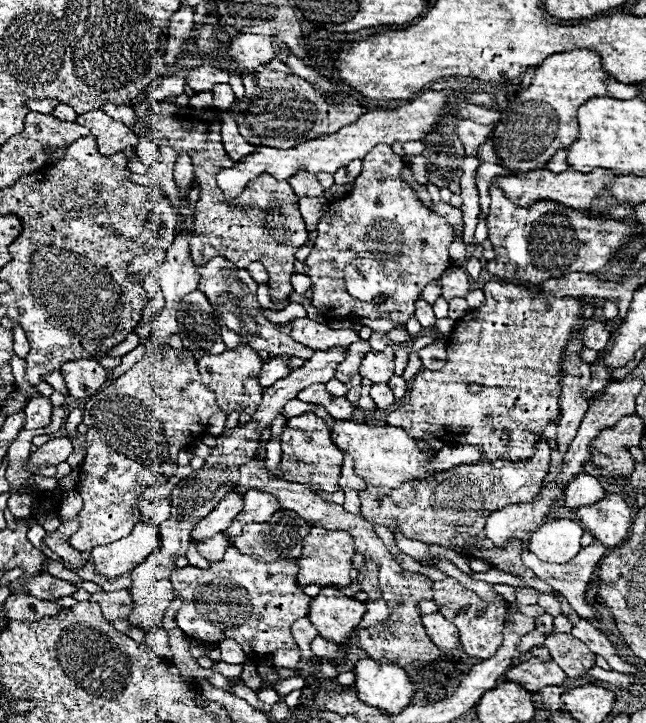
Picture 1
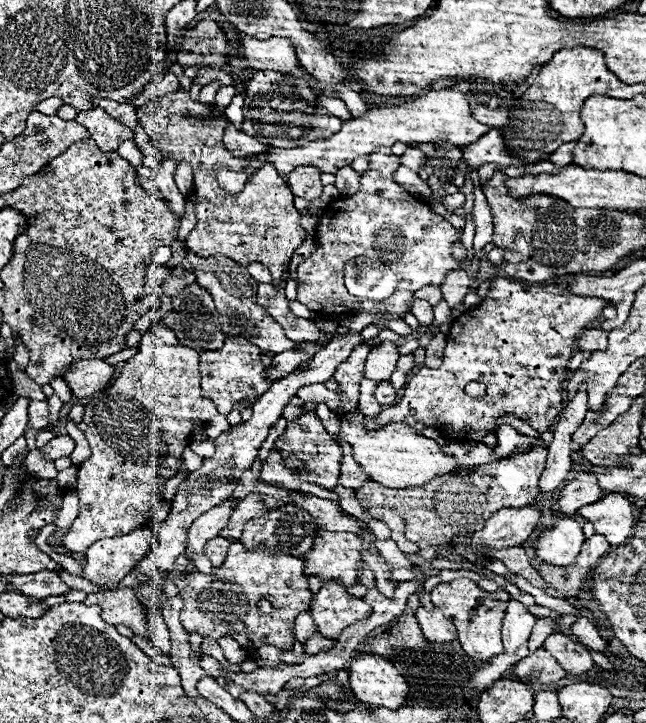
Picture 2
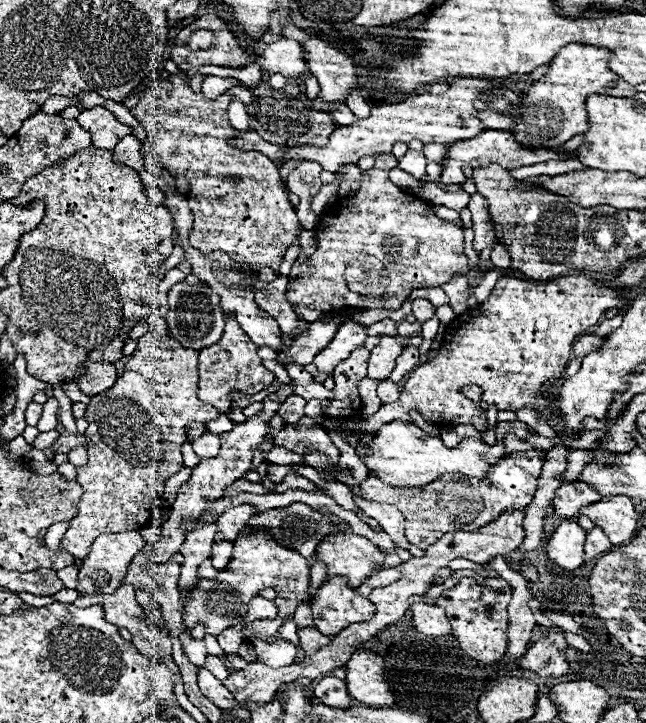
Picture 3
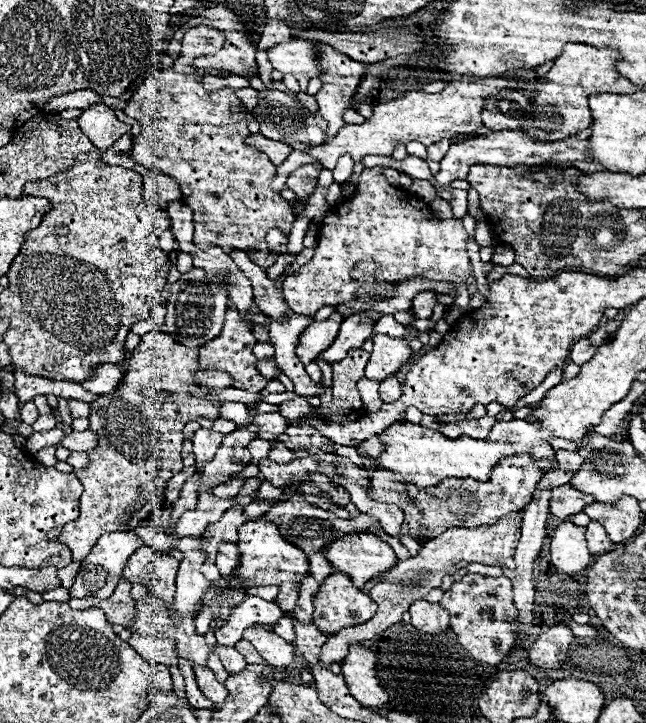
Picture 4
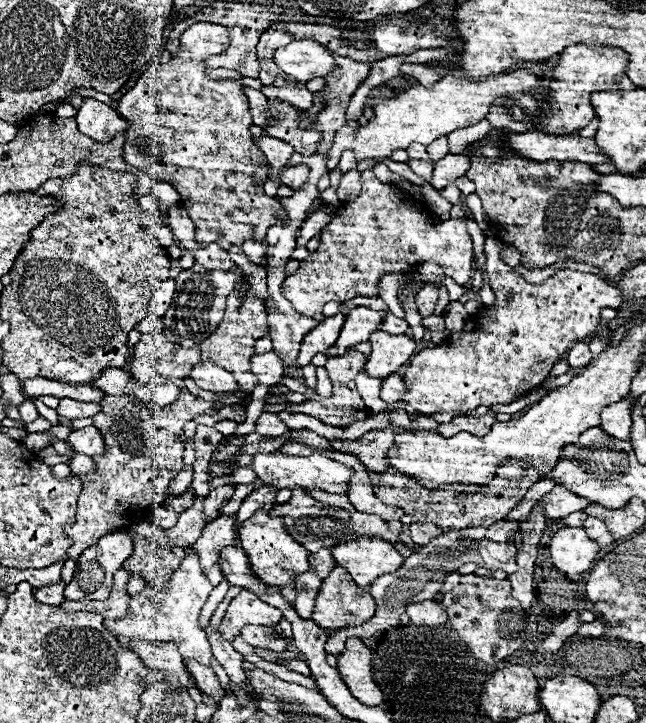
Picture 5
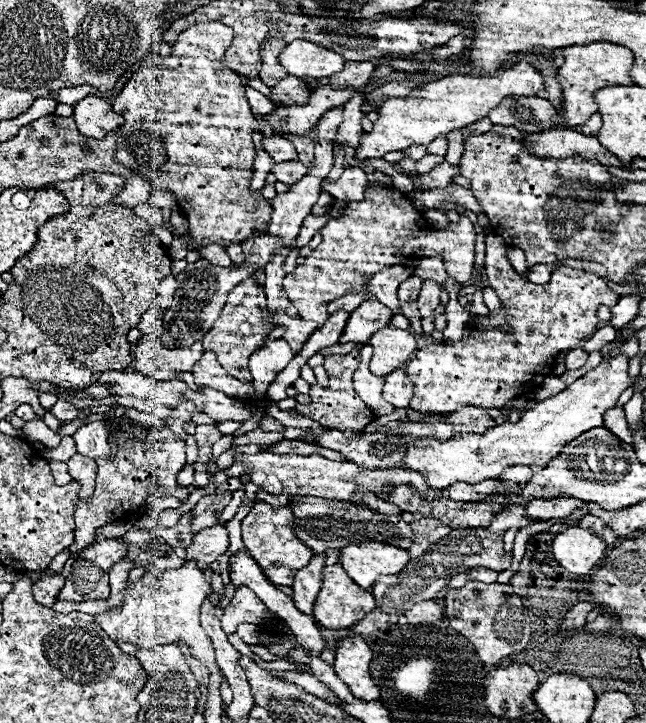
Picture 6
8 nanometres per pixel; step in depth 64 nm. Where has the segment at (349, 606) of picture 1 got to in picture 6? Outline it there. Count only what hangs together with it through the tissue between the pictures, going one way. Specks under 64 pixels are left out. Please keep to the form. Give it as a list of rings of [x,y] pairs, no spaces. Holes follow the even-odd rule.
[[[332,564],[332,566],[324,566],[322,570],[322,590],[316,598],[314,604],[314,620],[330,630],[340,630],[340,628],[348,628],[358,624],[368,612],[374,610],[376,602],[374,596],[366,590],[362,590],[358,584],[354,584],[354,580],[348,578],[348,574],[344,572],[344,568],[340,564]]]

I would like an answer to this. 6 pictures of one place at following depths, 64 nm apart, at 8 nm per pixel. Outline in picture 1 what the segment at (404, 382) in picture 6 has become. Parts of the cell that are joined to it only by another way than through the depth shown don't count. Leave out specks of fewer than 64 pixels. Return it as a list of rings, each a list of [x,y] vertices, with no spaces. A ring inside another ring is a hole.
[[[374,384],[370,390],[370,396],[380,410],[386,410],[394,402],[394,394],[392,394],[388,384]]]

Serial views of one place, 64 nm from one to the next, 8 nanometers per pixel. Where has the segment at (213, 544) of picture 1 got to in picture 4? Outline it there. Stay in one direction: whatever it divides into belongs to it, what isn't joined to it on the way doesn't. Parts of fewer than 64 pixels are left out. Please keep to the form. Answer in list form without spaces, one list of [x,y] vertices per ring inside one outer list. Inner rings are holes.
[[[220,544],[218,546],[218,556],[216,556],[216,566],[220,568],[222,578],[232,580],[238,564],[240,564],[238,546],[236,544]]]

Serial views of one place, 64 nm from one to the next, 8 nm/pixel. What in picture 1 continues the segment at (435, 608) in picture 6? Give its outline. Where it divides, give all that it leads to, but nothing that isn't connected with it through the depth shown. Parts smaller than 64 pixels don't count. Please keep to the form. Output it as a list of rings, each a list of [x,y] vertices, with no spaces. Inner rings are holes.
[[[440,612],[422,614],[422,624],[436,646],[454,648],[458,644],[458,628],[452,622],[448,622]]]

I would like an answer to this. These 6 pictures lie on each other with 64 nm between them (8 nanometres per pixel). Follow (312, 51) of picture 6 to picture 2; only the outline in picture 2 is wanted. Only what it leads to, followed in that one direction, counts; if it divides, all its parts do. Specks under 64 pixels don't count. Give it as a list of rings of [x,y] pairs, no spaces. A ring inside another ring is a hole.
[[[244,36],[238,56],[246,60],[246,66],[256,70],[274,70],[284,76],[300,70],[294,46],[286,38],[272,36],[268,40],[256,40],[252,36]]]

